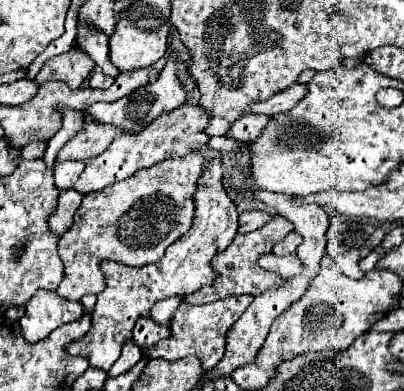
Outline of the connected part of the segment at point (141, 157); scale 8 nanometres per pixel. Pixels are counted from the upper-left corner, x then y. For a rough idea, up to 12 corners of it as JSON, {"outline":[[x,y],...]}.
{"outline":[[184,104],[140,134],[118,132],[74,190],[104,190],[140,168],[206,146],[208,114]]}

